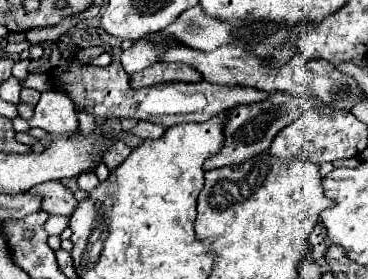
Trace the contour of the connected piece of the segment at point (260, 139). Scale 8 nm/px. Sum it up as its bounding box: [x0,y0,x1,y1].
[203,92,323,170]

